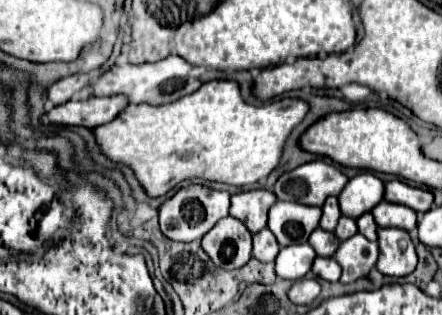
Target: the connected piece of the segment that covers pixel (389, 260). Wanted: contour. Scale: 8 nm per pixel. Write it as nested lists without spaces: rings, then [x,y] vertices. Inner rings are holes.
[[[396,228],[378,230],[380,256],[376,268],[386,276],[408,276],[416,268],[416,250],[410,234]]]

